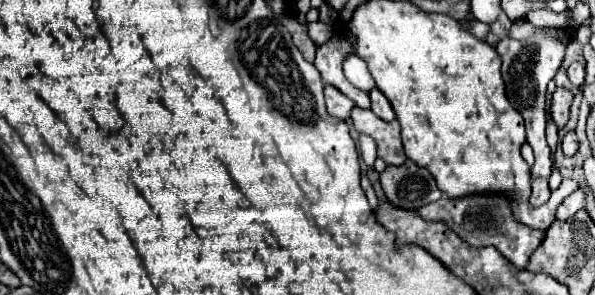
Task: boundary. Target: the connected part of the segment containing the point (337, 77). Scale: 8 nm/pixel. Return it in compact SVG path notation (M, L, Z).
M332 36L330 40L326 40L324 44L318 46L314 66L320 70L320 74L322 74L322 78L324 78L326 84L332 84L342 94L346 94L348 98L352 98L356 102L356 106L370 108L368 92L358 90L356 86L352 86L346 80L344 72L342 72L342 60L350 52L354 52L352 50L352 44L344 36Z

